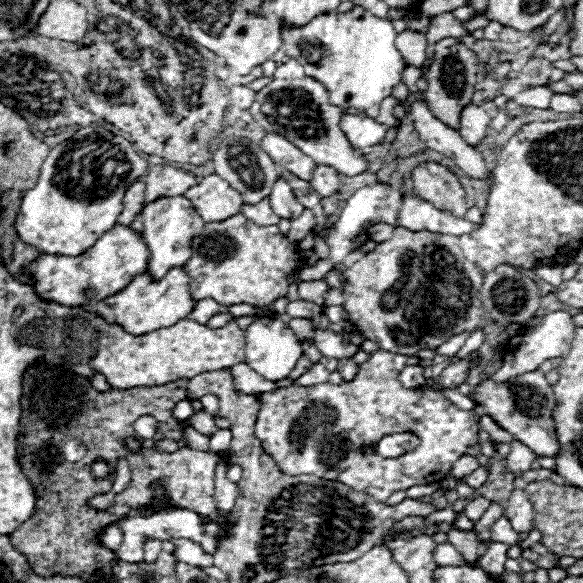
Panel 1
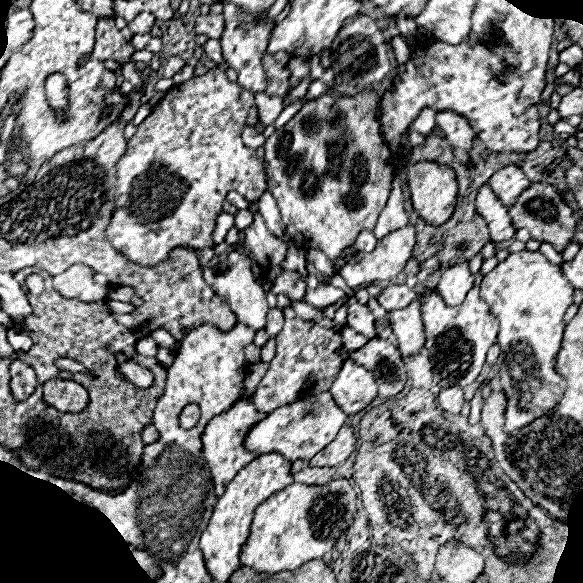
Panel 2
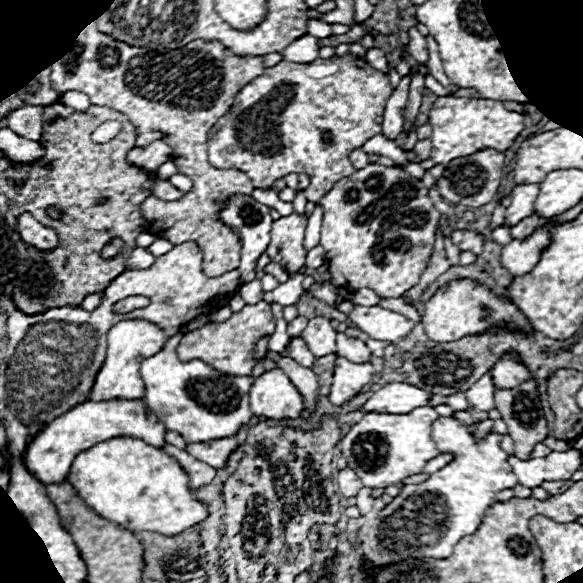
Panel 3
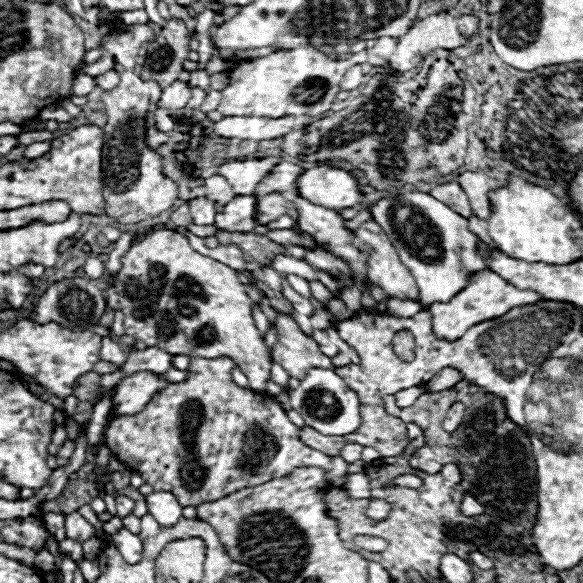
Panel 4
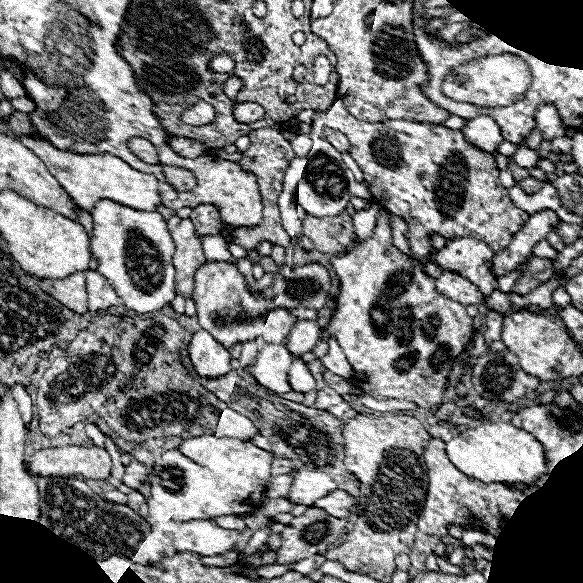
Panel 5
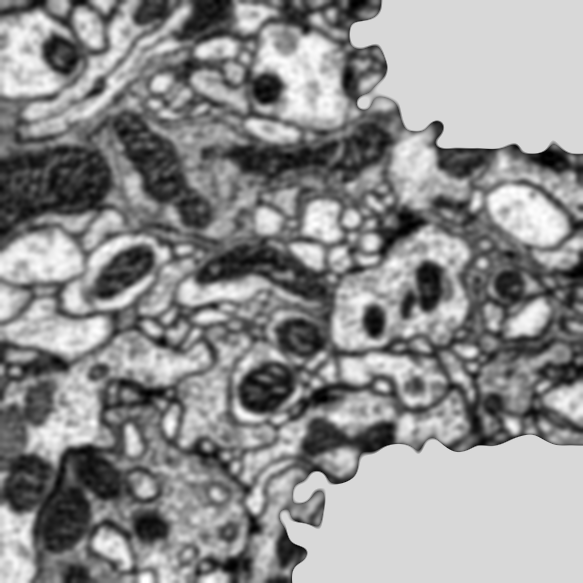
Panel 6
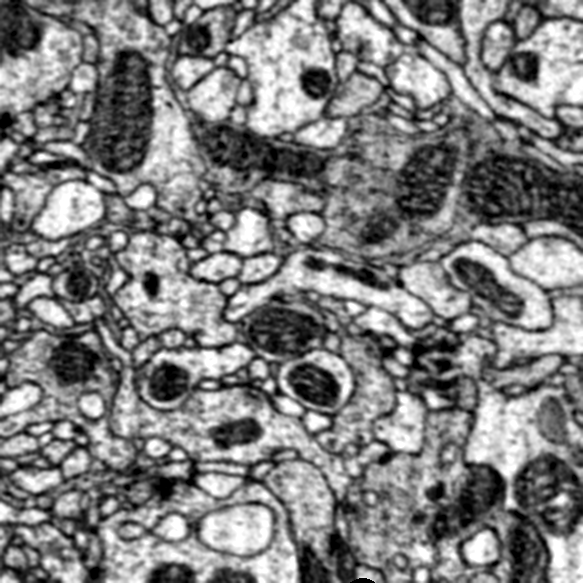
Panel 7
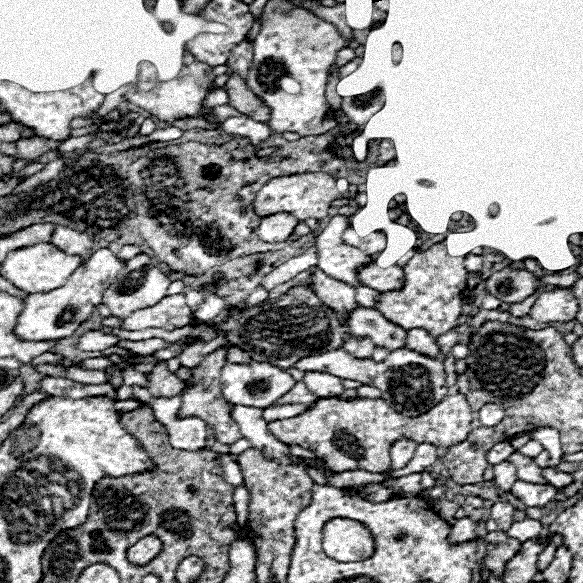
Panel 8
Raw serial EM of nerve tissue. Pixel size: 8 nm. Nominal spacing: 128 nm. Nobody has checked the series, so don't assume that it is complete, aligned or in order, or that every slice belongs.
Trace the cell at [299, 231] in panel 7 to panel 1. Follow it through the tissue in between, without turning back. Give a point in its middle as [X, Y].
[215, 201]

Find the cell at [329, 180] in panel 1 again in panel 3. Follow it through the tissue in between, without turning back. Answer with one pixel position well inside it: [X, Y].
[355, 350]

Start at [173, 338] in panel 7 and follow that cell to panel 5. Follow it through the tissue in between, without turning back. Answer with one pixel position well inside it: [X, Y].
[458, 287]

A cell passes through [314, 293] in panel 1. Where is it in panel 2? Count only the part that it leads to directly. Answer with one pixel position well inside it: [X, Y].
[292, 285]

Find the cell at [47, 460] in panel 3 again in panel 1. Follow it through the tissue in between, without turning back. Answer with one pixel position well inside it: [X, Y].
[101, 271]

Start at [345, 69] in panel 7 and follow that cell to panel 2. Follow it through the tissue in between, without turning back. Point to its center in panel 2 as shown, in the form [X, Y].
[451, 400]

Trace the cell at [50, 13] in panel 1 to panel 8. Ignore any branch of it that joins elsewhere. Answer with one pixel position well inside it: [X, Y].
[240, 97]

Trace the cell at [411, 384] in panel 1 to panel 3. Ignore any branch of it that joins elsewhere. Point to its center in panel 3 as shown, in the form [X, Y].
[357, 158]

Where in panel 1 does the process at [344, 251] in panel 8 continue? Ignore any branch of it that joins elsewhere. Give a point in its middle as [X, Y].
[280, 150]

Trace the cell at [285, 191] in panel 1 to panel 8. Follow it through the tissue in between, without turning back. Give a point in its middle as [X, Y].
[384, 276]

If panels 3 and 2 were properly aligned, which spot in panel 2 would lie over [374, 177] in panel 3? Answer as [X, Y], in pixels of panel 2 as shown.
[284, 139]

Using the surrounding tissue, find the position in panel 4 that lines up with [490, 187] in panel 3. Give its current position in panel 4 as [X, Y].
[59, 288]

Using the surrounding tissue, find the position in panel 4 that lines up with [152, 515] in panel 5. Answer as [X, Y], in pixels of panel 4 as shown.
[322, 46]

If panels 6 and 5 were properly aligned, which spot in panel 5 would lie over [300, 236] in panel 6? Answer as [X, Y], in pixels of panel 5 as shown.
[271, 334]

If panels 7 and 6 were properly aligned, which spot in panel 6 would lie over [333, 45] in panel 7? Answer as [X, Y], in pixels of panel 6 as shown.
[250, 46]

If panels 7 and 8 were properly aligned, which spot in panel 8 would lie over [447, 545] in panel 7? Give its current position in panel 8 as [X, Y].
[140, 540]

